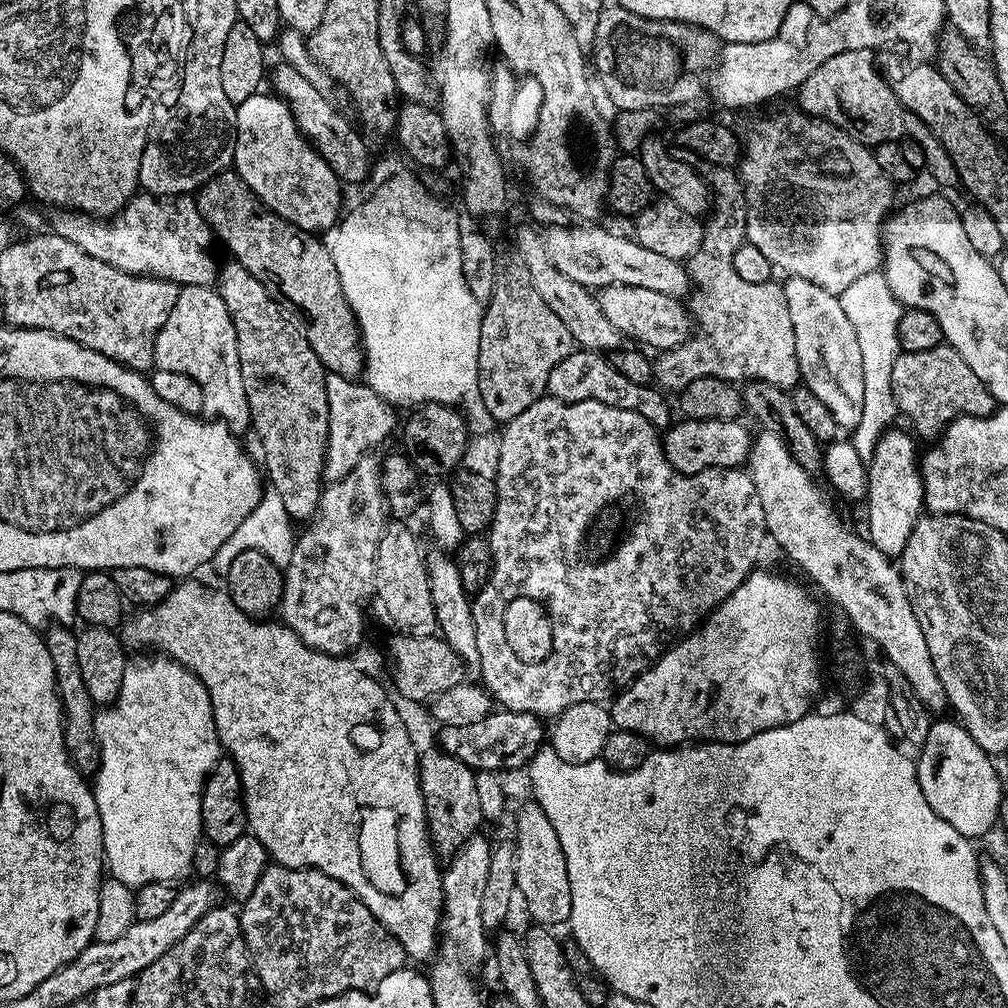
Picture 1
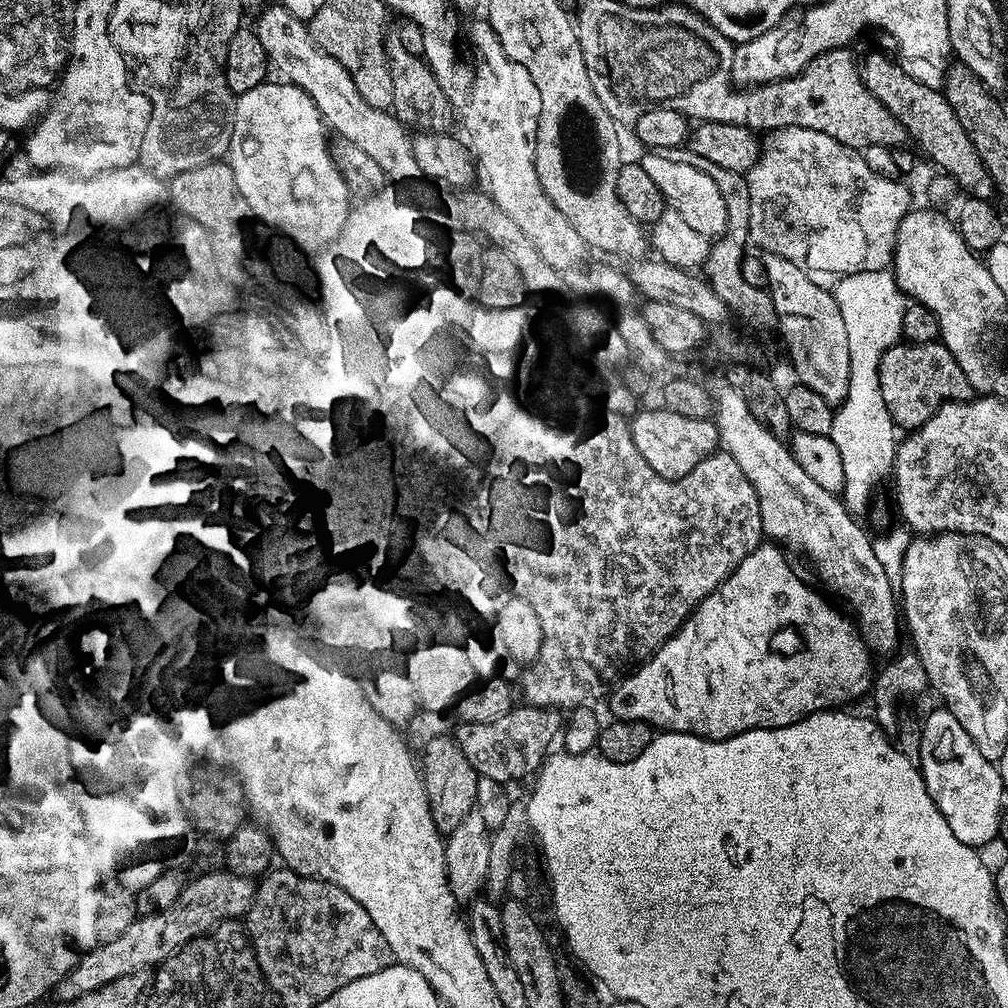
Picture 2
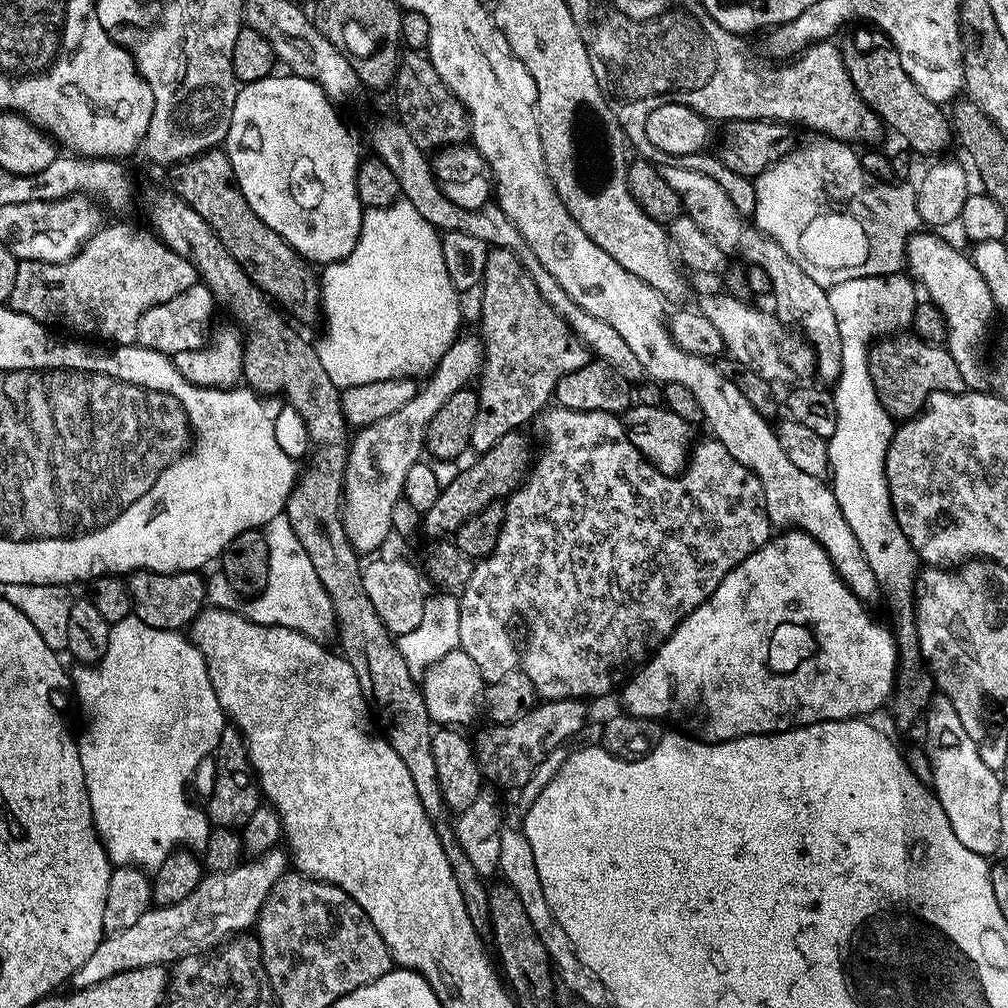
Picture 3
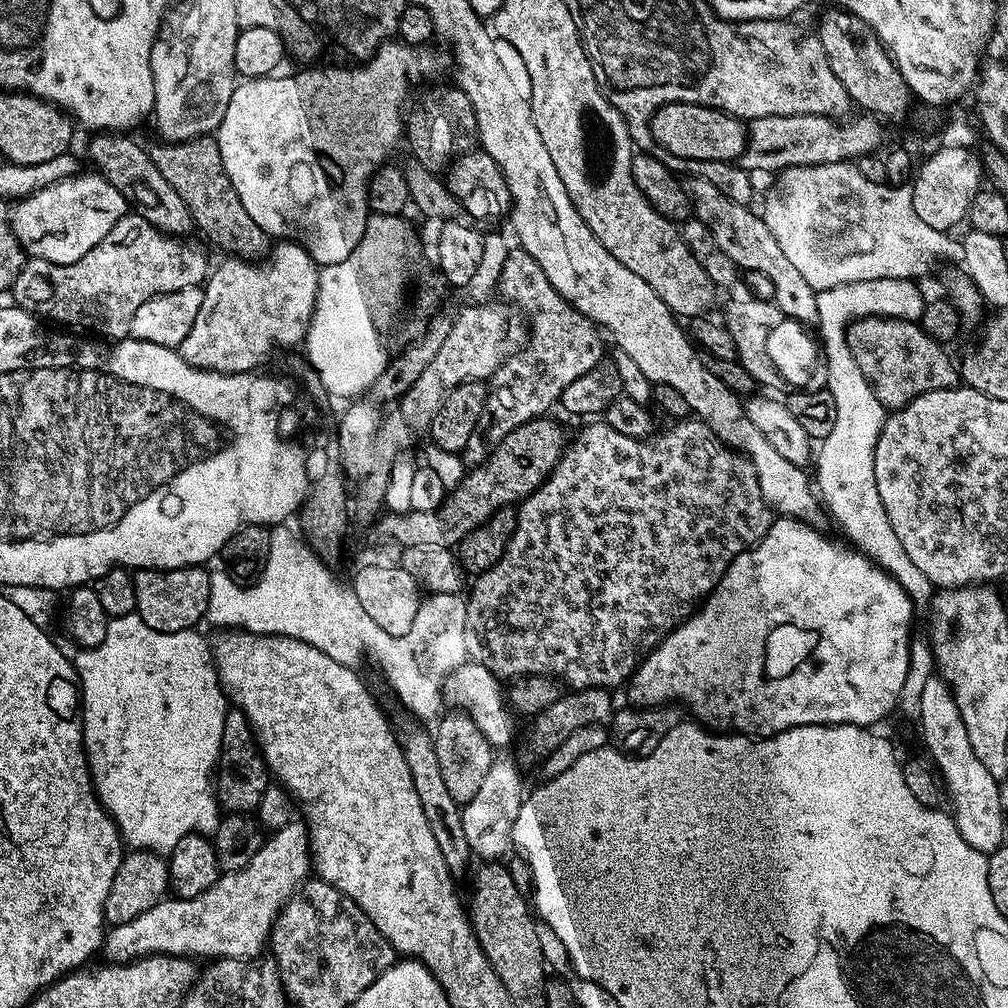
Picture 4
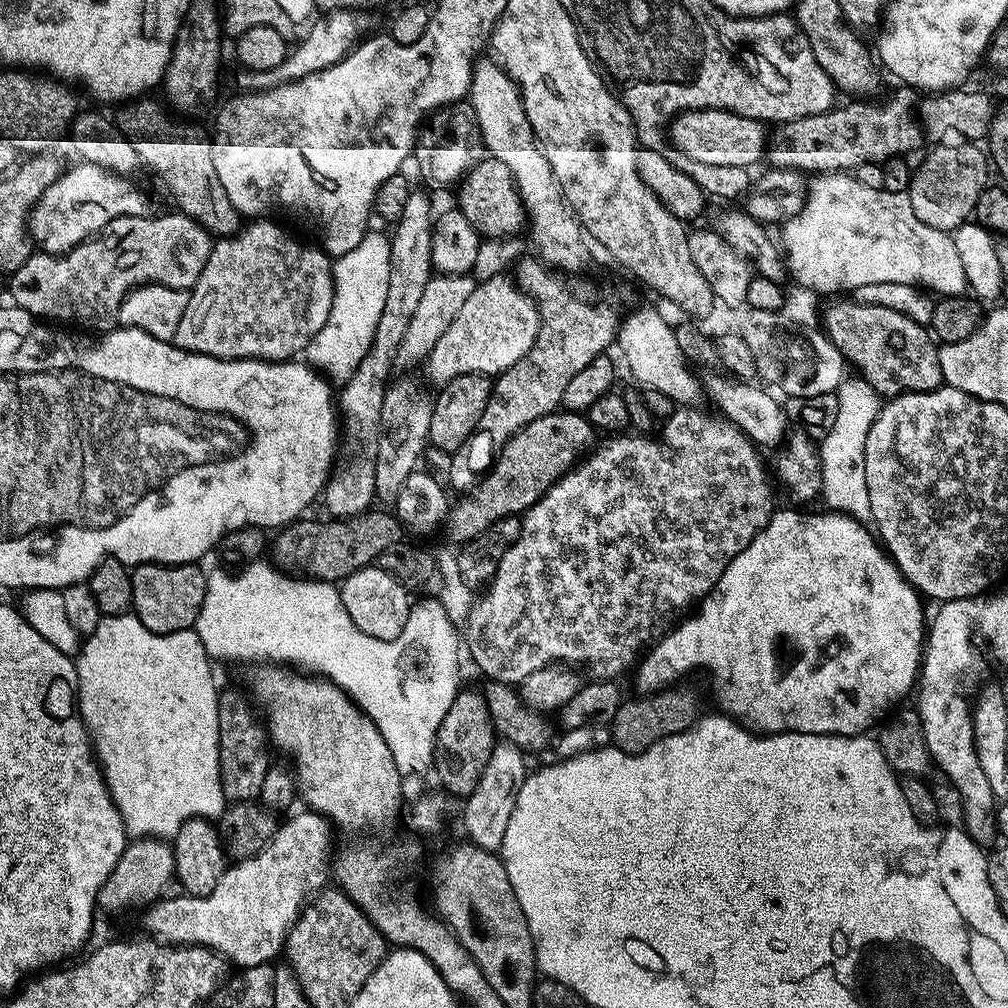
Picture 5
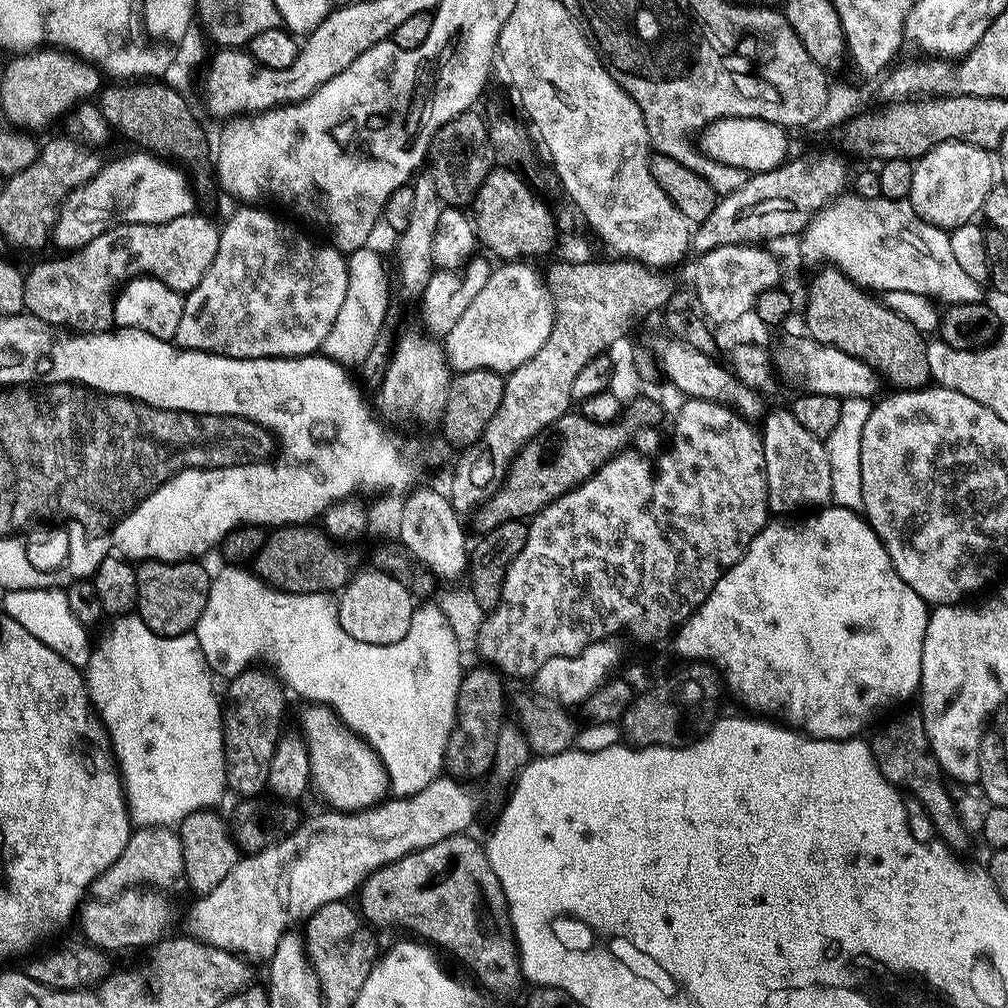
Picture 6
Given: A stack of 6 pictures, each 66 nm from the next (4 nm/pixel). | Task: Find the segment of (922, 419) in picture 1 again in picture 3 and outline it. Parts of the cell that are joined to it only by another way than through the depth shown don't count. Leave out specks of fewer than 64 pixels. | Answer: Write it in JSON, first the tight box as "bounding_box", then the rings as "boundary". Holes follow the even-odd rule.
{"bounding_box":[868,332,967,420],"boundary":[[[900,332],[883,337],[869,347],[868,369],[872,381],[876,378],[876,372],[880,372],[880,356],[888,356],[888,352],[892,352],[893,380],[892,408],[889,408],[887,412],[894,420],[914,418],[932,393],[967,391],[962,374],[948,350],[943,345],[924,343],[912,332]],[[912,360],[916,360],[916,364],[912,364]],[[908,368],[916,368],[916,376],[912,376],[912,380],[904,380],[904,376],[908,376]]]}

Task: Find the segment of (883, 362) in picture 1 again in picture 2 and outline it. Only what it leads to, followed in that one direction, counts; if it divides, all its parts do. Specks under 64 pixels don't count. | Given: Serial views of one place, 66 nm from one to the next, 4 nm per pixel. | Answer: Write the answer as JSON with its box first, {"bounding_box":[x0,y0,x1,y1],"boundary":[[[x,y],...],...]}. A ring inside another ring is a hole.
{"bounding_box":[831,270,906,514],"boundary":[[[866,270],[843,276],[835,286],[834,295],[850,342],[850,390],[835,411],[831,438],[842,454],[845,471],[842,499],[849,512],[861,514],[869,511],[873,503],[872,491],[883,482],[887,472],[889,475],[896,459],[898,428],[892,423],[882,398],[880,359],[901,339],[906,295],[888,270]]]}

